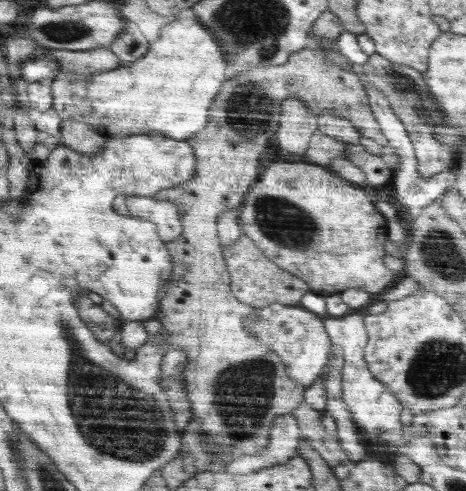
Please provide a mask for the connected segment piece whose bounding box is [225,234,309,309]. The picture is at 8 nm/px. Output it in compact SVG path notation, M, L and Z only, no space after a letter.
M246 234L234 247L225 247L225 256L227 257L229 271L234 278L234 294L240 301L254 309L264 309L264 307L276 303L293 306L299 304L304 294L309 291L306 282L274 264Z

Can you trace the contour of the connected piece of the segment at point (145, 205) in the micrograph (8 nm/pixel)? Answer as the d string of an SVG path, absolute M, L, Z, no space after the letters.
M136 195L128 197L127 205L132 217L145 219L157 226L162 240L168 244L185 233L181 211L175 202Z

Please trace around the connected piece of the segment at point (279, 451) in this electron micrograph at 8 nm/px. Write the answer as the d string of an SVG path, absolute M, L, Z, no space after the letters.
M292 413L276 418L272 426L269 448L253 455L238 457L229 463L228 472L248 474L261 468L282 466L292 460L302 440L296 418Z

